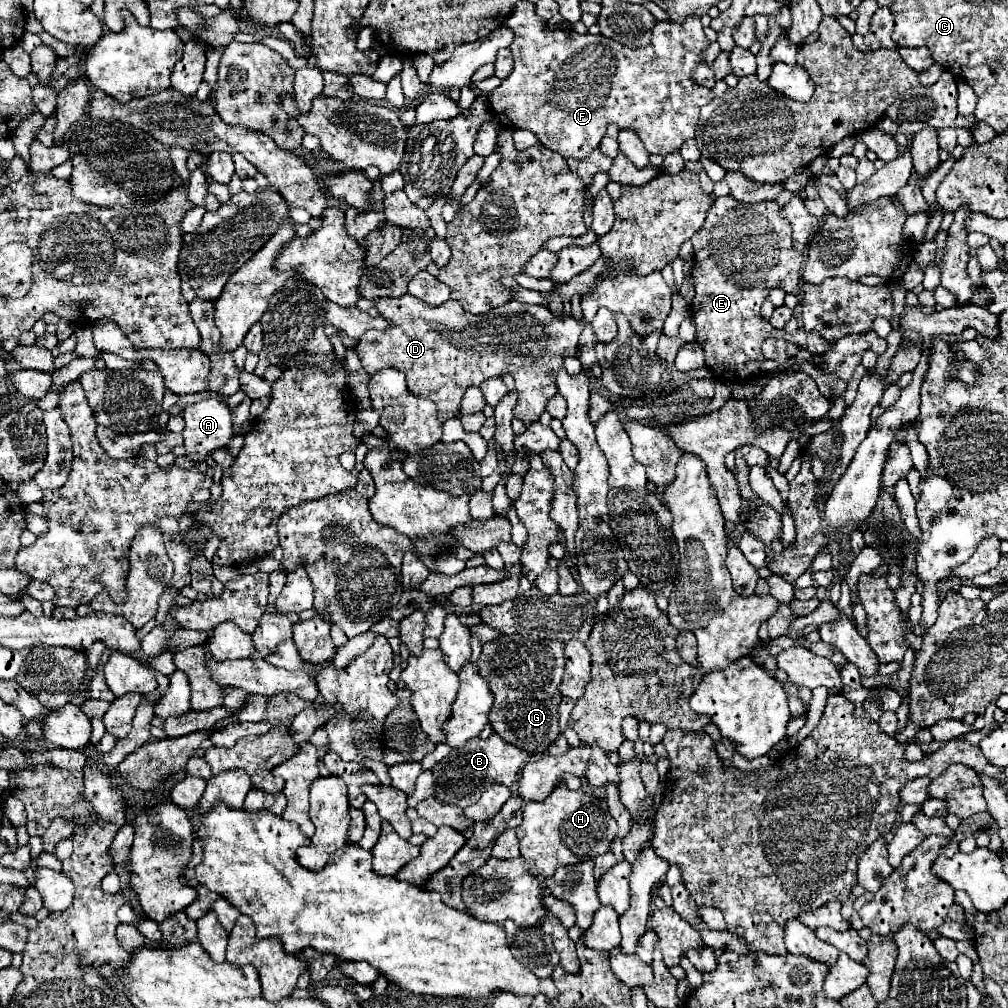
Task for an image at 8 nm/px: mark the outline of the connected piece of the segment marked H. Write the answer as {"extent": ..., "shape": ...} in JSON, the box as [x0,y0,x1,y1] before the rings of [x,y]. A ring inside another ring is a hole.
{"extent":[517,785,617,877],"shape":[[[557,785],[545,801],[525,803],[517,837],[521,841],[521,857],[527,861],[529,871],[535,877],[551,877],[557,867],[593,861],[597,855],[607,853],[617,837],[617,823],[609,815],[605,801]]]}

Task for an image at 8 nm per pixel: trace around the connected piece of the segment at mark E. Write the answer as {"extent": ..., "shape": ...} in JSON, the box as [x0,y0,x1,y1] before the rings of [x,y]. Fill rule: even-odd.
{"extent":[691,197,833,381],"shape":[[[733,197],[715,199],[705,223],[691,239],[695,249],[695,263],[691,271],[695,297],[691,303],[693,321],[697,327],[697,343],[705,351],[707,367],[719,381],[751,379],[759,371],[773,369],[773,361],[767,361],[761,353],[763,339],[787,339],[811,353],[827,353],[833,345],[821,339],[817,333],[798,329],[789,334],[773,329],[761,317],[761,305],[769,297],[769,287],[783,287],[787,293],[795,293],[801,281],[803,255],[791,245],[789,221],[779,217],[779,203],[739,203]]]}

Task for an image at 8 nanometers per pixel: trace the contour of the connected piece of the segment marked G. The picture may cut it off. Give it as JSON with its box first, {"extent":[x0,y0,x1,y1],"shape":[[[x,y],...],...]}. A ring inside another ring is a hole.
{"extent":[477,635,565,755],"shape":[[[499,635],[497,639],[483,645],[483,651],[477,659],[477,671],[487,681],[493,693],[493,709],[489,713],[489,723],[493,729],[511,745],[527,749],[535,755],[547,751],[547,747],[559,737],[559,713],[557,707],[561,703],[559,683],[565,671],[565,651],[561,641],[529,641],[529,637],[521,635]]]}

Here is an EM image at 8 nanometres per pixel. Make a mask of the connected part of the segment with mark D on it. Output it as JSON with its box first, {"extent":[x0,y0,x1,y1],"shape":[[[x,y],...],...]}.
{"extent":[357,293,585,425],"shape":[[[409,293],[399,299],[379,299],[377,309],[389,321],[389,328],[382,331],[371,329],[361,337],[357,345],[357,355],[361,359],[363,369],[369,375],[379,373],[385,367],[403,371],[407,377],[407,389],[417,397],[431,399],[439,409],[441,423],[455,417],[467,387],[479,387],[485,379],[503,377],[505,373],[513,375],[517,385],[517,405],[513,409],[515,417],[521,419],[525,425],[535,423],[539,415],[545,411],[547,401],[557,393],[555,377],[563,365],[563,359],[577,355],[577,341],[585,323],[573,317],[553,319],[551,311],[545,305],[525,305],[517,301],[499,305],[485,315],[473,315],[469,311],[463,311],[463,307],[453,299],[445,301],[441,307],[431,309],[417,297],[411,297]]]}

